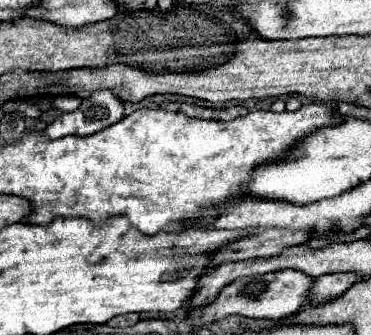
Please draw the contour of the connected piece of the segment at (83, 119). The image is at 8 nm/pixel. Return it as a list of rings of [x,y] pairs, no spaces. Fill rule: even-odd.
[[[99,90],[99,92],[93,92],[91,98],[83,100],[77,110],[57,116],[45,128],[45,134],[51,140],[57,140],[69,134],[89,136],[93,132],[99,132],[119,122],[121,116],[123,116],[123,102],[111,90]]]

